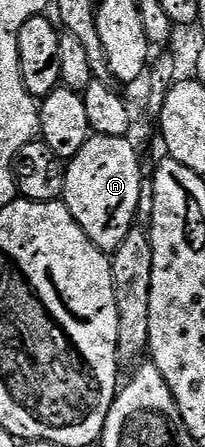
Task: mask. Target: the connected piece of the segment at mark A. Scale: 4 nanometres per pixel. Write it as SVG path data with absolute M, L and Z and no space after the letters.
M93 133L88 136L86 145L82 145L75 157L66 163L62 202L91 243L105 253L116 251L118 245L126 241L128 234L134 230L135 223L132 222L140 207L140 155L130 140L128 137L106 137Z

